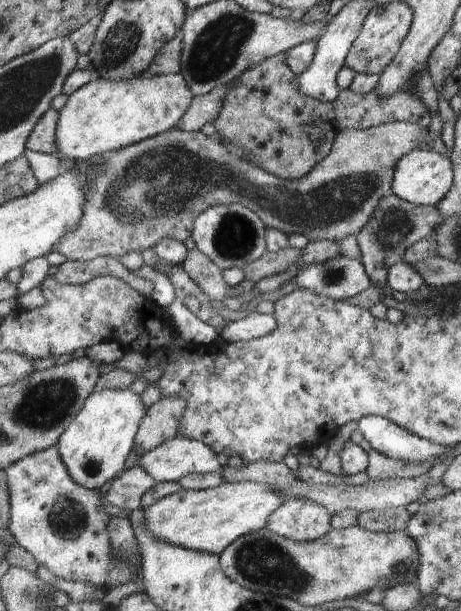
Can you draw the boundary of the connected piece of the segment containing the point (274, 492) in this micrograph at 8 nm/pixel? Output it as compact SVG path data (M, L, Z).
M226 482L224 485L221 485L217 488L207 489L206 491L198 491L198 490L182 490L179 493L175 493L175 495L171 495L166 499L161 499L157 505L153 505L153 507L149 507L149 509L143 509L143 515L147 517L147 527L153 531L153 535L155 537L159 537L159 539L165 539L165 541L169 541L169 543L173 543L173 545L179 545L179 547L185 547L187 549L193 549L195 551L203 551L211 554L217 554L221 556L231 545L234 545L240 538L247 536L248 534L263 531L263 529L268 529L267 525L269 525L269 519L271 519L271 515L279 509L279 507L283 507L286 503L285 497L281 495L281 491L277 489L277 486L281 485L273 485L273 484L259 484L256 482Z

